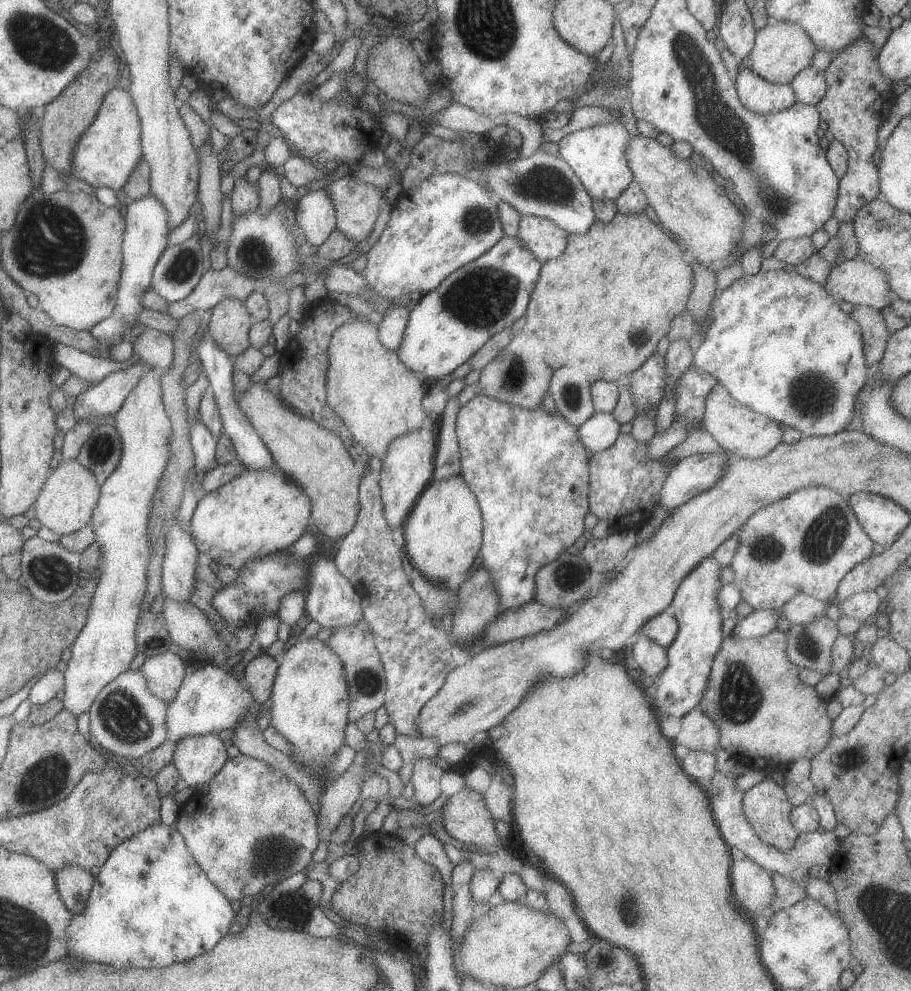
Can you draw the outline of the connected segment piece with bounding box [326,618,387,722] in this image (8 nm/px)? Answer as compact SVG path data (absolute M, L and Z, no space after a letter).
M364 618L352 626L340 626L332 630L326 646L340 658L344 665L348 692L350 695L349 722L356 722L361 716L375 712L385 703L387 683L380 653L374 644L370 624Z

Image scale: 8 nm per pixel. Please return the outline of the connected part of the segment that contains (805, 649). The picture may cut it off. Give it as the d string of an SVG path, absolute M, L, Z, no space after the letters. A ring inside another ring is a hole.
M827 616L810 624L791 624L787 636L788 658L800 669L820 674L832 672L832 647L839 635L837 624Z

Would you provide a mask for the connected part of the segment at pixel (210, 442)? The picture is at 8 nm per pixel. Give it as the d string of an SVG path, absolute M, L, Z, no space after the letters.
M201 418L190 422L190 440L194 452L195 467L199 474L206 474L218 466L216 447L219 436L208 432Z

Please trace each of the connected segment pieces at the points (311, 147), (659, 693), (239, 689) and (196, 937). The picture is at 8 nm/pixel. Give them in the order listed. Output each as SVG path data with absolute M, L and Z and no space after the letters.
M312 89L304 93L298 93L292 98L284 101L272 113L272 124L278 128L281 135L286 140L286 144L294 154L298 154L304 161L310 162L318 168L320 174L325 173L328 162L342 162L341 164L350 164L352 160L362 161L362 156L373 152L381 146L382 124L379 114L374 114L362 109L360 104L351 105L348 101L342 102L340 94L333 96L331 100L323 101L318 96L318 90Z
M708 556L700 560L700 564L693 568L676 589L670 611L676 617L680 628L667 648L668 666L654 678L654 686L650 692L654 709L660 719L686 716L706 692L712 663L724 640L721 628L723 615L718 602L718 593L722 588L720 569L720 564L712 556Z
M199 659L188 662L185 671L176 698L167 704L166 724L170 734L174 734L177 739L208 732L219 735L222 730L232 730L240 716L246 716L250 712L258 716L261 705L257 704L254 695L230 672L226 674L226 670Z
M160 823L137 832L112 849L95 877L84 912L73 915L66 928L68 956L76 960L76 968L80 968L80 960L106 962L116 968L170 966L212 950L229 933L236 915L226 895L194 860L182 833L174 825Z

